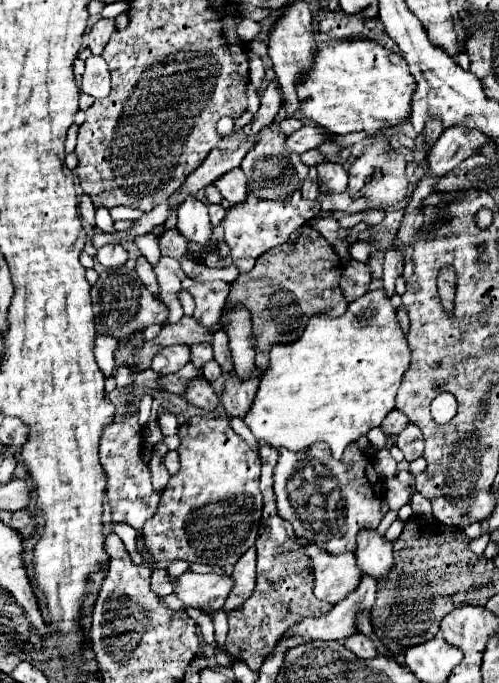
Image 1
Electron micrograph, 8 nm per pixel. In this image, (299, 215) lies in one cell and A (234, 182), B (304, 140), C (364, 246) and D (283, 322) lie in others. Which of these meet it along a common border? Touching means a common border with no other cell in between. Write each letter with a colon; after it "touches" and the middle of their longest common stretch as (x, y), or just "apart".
A: touches (245, 193)
B: touches (286, 148)
C: apart
D: touches (261, 255)

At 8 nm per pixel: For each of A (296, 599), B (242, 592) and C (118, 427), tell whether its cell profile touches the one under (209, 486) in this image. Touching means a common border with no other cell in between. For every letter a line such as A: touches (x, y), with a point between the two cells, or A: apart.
A: touches (261, 517)
B: touches (238, 558)
C: touches (154, 512)

